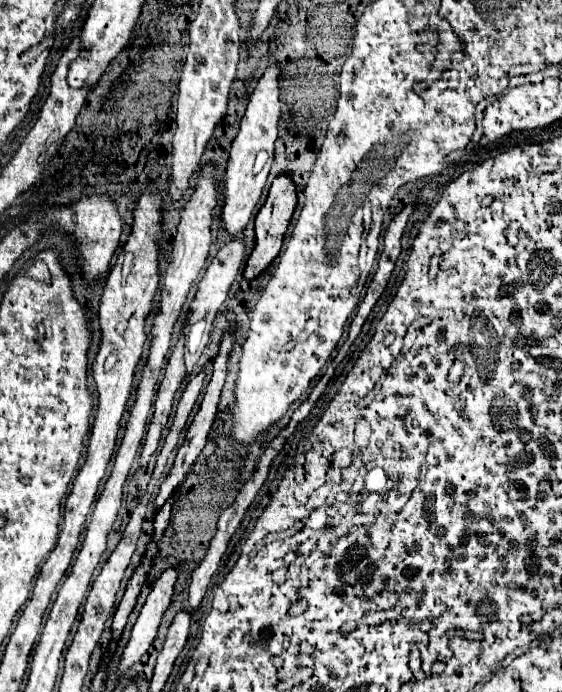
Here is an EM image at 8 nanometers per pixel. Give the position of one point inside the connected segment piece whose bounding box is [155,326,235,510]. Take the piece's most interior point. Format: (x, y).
(197, 434)

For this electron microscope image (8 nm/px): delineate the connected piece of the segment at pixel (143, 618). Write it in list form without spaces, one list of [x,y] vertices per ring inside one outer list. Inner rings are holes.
[[[177,566],[167,568],[161,578],[155,582],[153,590],[147,596],[147,602],[133,626],[131,638],[123,650],[121,656],[121,664],[119,670],[125,672],[129,666],[133,666],[135,662],[141,660],[141,656],[149,650],[149,646],[153,644],[155,636],[157,636],[157,628],[161,624],[161,618],[165,614],[165,610],[171,604],[171,596],[173,596],[173,586],[177,582]]]

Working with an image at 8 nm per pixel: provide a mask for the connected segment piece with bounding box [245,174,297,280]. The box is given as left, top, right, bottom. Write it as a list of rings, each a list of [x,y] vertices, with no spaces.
[[[279,174],[273,180],[273,184],[269,188],[269,194],[267,194],[267,200],[265,200],[265,204],[261,206],[261,210],[255,218],[255,250],[247,260],[247,268],[245,268],[245,278],[247,280],[257,278],[273,262],[273,258],[279,254],[281,242],[283,242],[285,232],[287,232],[289,220],[295,212],[295,206],[297,206],[297,190],[295,190],[293,178],[289,174]]]

